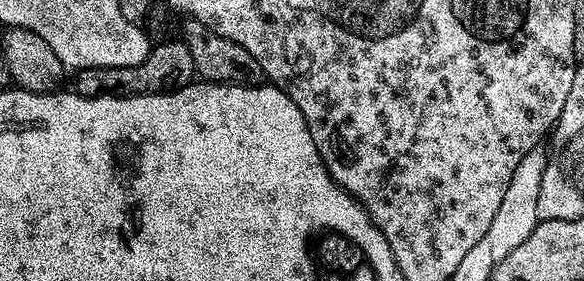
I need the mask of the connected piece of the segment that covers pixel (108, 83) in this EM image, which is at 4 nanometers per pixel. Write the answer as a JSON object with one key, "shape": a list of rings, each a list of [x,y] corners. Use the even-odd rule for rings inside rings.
{"shape":[[[178,38],[159,41],[141,61],[141,65],[128,67],[80,67],[74,72],[73,90],[81,97],[98,95],[158,95],[164,91],[178,91],[196,78],[193,56]],[[168,42],[168,43],[167,43]]]}

